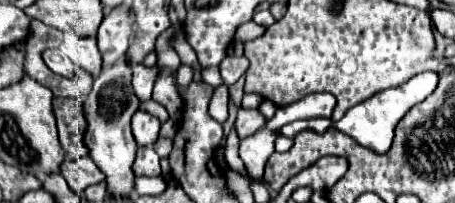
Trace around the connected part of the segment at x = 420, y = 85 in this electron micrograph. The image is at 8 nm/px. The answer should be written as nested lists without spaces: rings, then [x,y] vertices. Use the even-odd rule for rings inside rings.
[[[420,73],[420,75],[414,75],[410,81],[406,81],[402,87],[392,87],[392,89],[384,89],[380,93],[376,93],[374,97],[354,105],[352,109],[346,111],[346,115],[340,119],[340,121],[332,121],[332,119],[324,119],[324,117],[316,117],[316,119],[304,119],[304,121],[294,121],[294,123],[288,123],[286,127],[282,127],[282,135],[286,137],[296,137],[300,131],[316,131],[316,133],[324,133],[328,131],[330,127],[334,129],[340,129],[348,135],[352,135],[354,139],[358,139],[358,143],[362,143],[364,147],[370,147],[372,151],[378,151],[378,153],[386,153],[392,145],[392,139],[394,139],[394,129],[396,125],[400,123],[400,119],[418,103],[422,103],[438,85],[438,75],[434,73]]]

